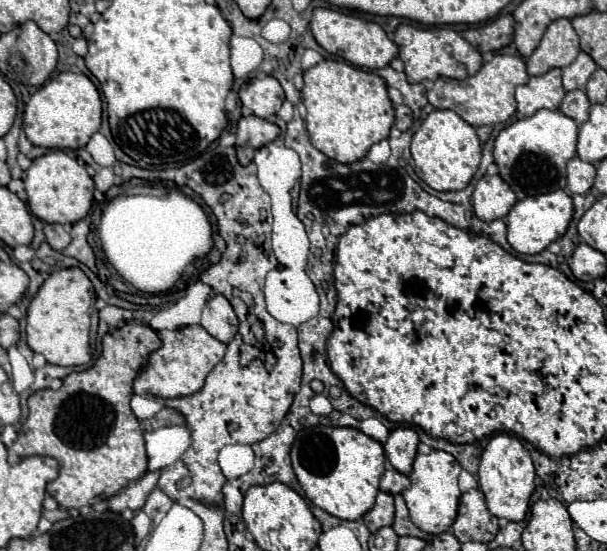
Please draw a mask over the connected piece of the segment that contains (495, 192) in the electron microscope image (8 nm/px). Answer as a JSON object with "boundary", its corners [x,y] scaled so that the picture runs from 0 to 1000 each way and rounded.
{"boundary":[[[799,318],[779,347],[779,379],[792,401],[832,394],[848,372],[845,343],[822,318]]]}

